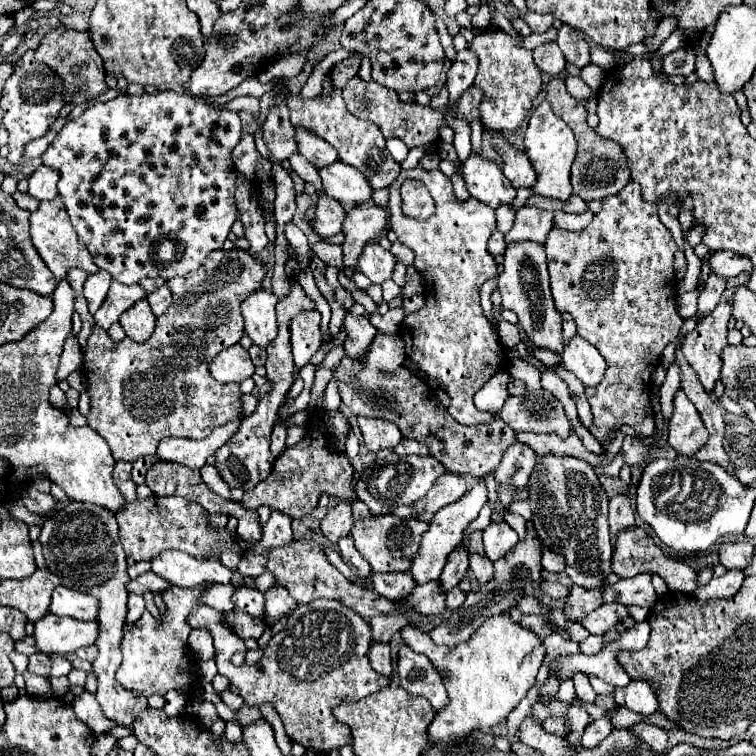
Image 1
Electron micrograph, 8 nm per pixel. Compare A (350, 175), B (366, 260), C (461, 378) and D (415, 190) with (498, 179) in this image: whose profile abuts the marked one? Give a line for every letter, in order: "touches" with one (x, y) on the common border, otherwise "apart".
A: apart
B: apart
C: touches (482, 203)
D: apart

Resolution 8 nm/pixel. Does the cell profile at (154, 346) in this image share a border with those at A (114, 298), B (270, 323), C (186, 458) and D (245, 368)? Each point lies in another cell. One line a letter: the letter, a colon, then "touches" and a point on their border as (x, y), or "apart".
A: touches (100, 326)
B: touches (240, 308)
C: touches (194, 439)
D: touches (213, 377)

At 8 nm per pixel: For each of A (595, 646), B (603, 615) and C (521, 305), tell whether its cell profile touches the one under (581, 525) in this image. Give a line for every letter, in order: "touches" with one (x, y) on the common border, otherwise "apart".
A: apart
B: apart
C: apart

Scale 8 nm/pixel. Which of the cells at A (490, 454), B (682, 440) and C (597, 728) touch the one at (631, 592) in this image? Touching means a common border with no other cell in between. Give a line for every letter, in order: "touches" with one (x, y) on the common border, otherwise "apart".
A: apart
B: apart
C: apart

